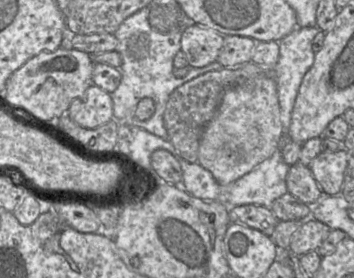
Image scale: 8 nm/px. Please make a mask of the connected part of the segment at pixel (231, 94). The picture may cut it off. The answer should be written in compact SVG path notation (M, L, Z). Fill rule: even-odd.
M254 77L230 87L200 139L198 163L210 171L220 185L228 185L249 173L281 148L277 84L274 78Z

